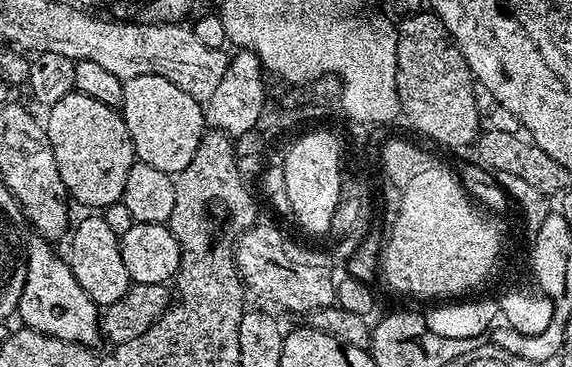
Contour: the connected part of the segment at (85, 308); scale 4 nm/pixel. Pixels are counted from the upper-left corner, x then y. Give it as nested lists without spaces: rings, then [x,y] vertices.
[[[33,236],[27,242],[27,276],[23,284],[23,296],[17,305],[17,314],[22,318],[24,325],[31,330],[38,330],[47,336],[55,336],[59,340],[74,342],[80,346],[96,347],[97,338],[102,337],[101,323],[99,321],[99,307],[79,288],[79,280],[75,280],[72,265],[65,262],[52,250],[54,248],[48,241],[40,236]]]

